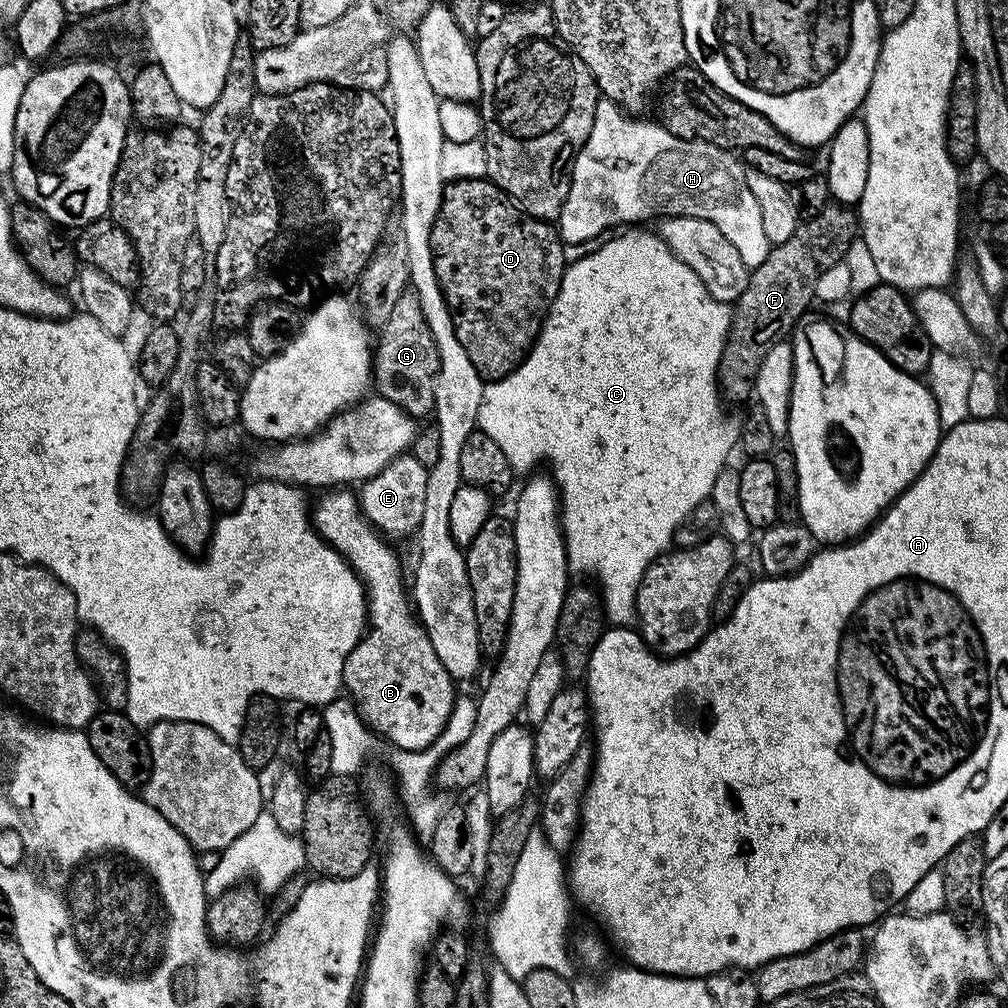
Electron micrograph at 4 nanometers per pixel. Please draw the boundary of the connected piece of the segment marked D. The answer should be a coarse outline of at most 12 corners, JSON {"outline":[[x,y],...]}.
{"outline":[[453,180],[432,227],[485,382],[528,356],[566,245],[497,184]]}

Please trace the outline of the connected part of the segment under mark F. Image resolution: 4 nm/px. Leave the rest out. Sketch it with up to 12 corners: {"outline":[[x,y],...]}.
{"outline":[[829,202],[769,247],[734,301],[718,387],[753,395],[769,348],[791,337],[819,276],[855,240]]}

